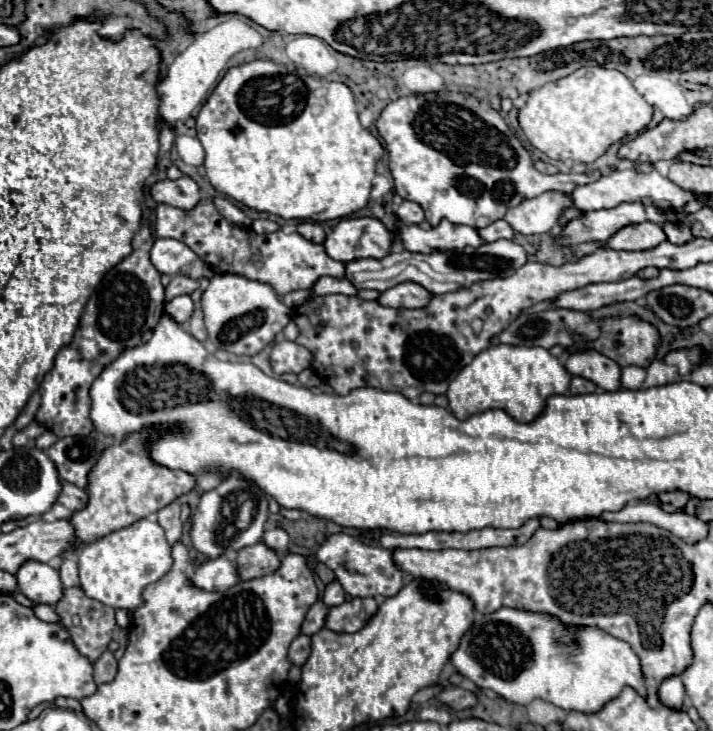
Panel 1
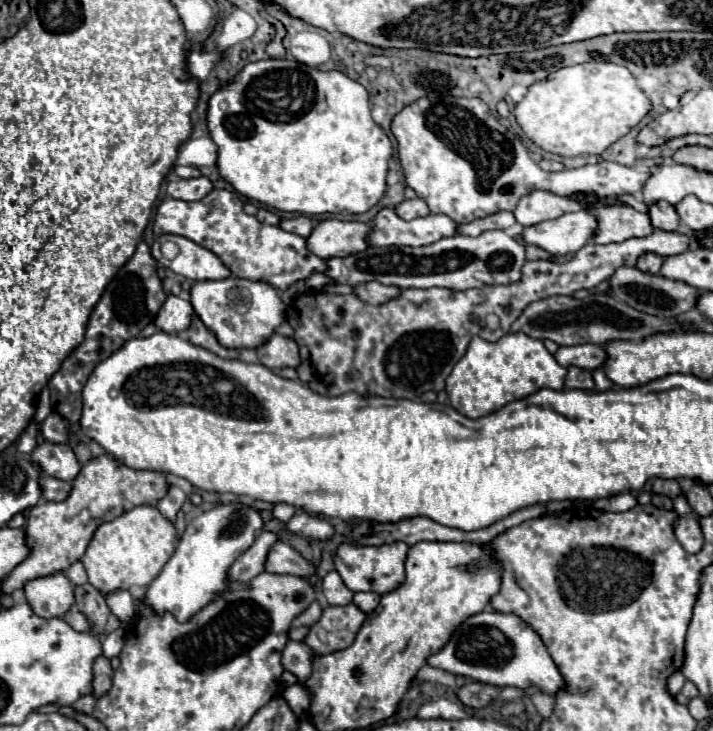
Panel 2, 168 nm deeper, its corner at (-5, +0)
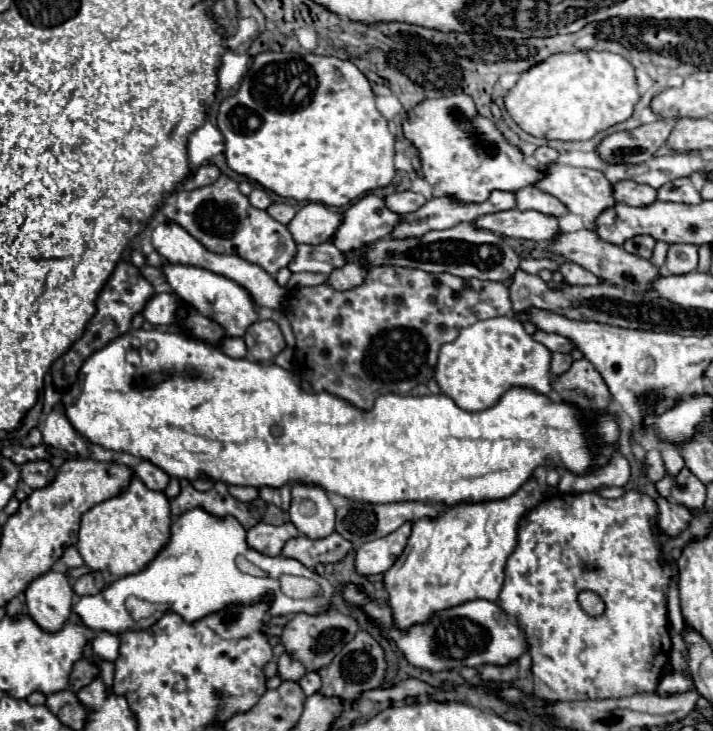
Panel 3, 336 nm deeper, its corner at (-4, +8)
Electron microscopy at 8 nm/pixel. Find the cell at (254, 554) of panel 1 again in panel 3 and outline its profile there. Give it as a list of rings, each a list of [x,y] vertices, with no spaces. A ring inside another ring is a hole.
[[[332,532],[330,536],[320,538],[320,540],[312,540],[306,536],[290,538],[284,544],[280,556],[294,558],[306,568],[316,568],[316,564],[328,564],[328,562],[342,560],[350,548],[352,544],[348,540],[344,540],[338,532]]]

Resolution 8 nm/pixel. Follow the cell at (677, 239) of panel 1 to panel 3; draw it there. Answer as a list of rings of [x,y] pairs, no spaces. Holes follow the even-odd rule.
[[[632,180],[614,184],[614,198],[626,206],[640,206],[640,208],[650,206],[656,202],[656,194],[658,194],[656,188],[650,188],[646,184],[636,184]]]

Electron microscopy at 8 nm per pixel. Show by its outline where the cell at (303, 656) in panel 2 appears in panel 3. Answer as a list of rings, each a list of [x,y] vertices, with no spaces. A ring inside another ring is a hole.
[[[282,654],[280,658],[278,658],[278,676],[282,678],[282,680],[300,680],[304,674],[306,674],[308,670],[306,670],[306,666],[302,664],[302,662],[298,662],[298,660],[294,660],[290,654]]]

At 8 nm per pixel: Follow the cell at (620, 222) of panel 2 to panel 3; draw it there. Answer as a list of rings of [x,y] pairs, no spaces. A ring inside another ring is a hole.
[[[550,164],[546,166],[548,168],[548,174],[536,184],[538,188],[542,188],[544,192],[556,196],[558,200],[562,200],[568,210],[576,216],[582,218],[584,226],[588,230],[596,230],[596,220],[598,216],[616,206],[616,200],[614,200],[614,186],[606,180],[606,176],[598,170],[590,170],[590,168],[572,168],[572,166],[564,166],[564,164]]]

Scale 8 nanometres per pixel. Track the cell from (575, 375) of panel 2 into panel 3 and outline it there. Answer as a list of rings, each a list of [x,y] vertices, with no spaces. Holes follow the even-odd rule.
[[[554,352],[552,354],[552,376],[562,376],[564,372],[568,372],[568,368],[572,366],[572,356],[570,354],[560,354],[560,352]]]

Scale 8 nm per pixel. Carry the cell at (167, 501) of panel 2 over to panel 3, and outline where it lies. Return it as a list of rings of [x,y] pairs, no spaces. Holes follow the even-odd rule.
[[[140,462],[136,468],[134,468],[134,472],[136,472],[136,476],[150,488],[150,490],[154,490],[154,492],[164,492],[166,490],[166,486],[168,486],[168,482],[170,482],[170,476],[162,470],[162,468],[158,468],[158,466],[154,466],[154,464],[150,464],[150,462]]]

